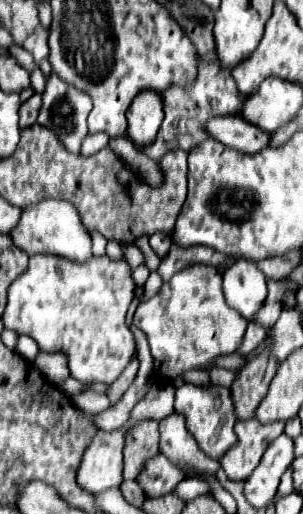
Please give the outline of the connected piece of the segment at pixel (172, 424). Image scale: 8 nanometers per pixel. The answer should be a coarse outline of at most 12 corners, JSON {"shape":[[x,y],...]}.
{"shape":[[172,412],[160,424],[162,454],[184,472],[216,474],[220,462],[204,456]]}

